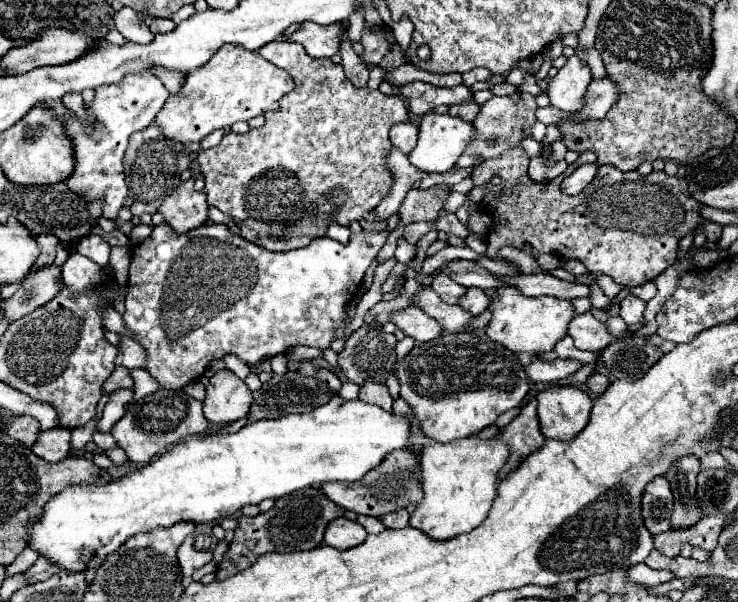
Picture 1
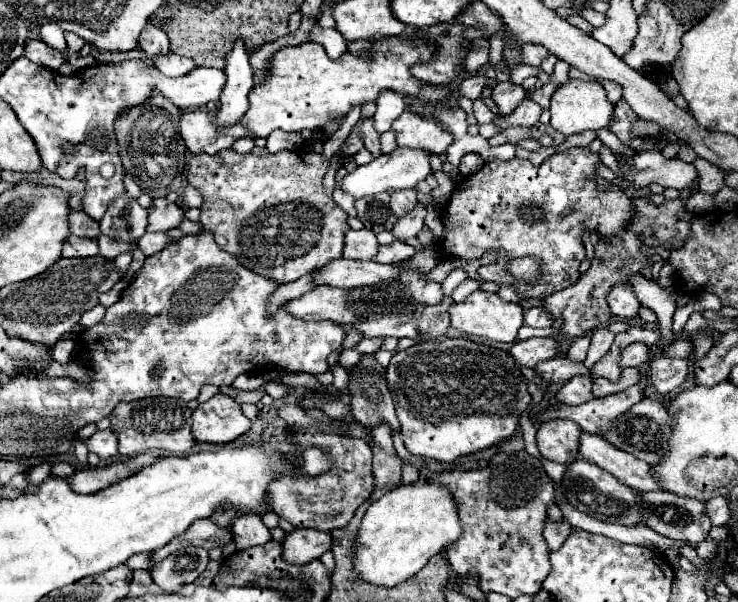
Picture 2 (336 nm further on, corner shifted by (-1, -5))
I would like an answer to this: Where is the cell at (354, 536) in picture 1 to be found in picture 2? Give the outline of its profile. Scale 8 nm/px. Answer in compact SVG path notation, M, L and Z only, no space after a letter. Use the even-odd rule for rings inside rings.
M296 528L282 542L284 556L288 562L304 564L314 558L320 558L324 552L332 550L330 532L320 532L314 528Z

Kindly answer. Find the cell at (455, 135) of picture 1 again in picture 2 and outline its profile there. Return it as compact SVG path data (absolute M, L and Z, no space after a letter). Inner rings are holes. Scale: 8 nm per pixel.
M396 148L390 154L382 154L374 158L370 164L358 166L354 172L346 174L342 180L342 190L352 194L354 198L362 196L372 196L388 190L398 190L398 188L414 188L418 182L426 180L426 176L432 172L430 168L430 152L420 150L420 148Z

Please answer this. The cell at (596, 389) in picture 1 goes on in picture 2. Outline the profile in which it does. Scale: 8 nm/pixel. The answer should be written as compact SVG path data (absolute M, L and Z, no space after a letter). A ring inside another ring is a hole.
M574 376L572 380L568 380L556 394L558 402L562 404L570 404L570 406L578 406L584 404L588 400L594 400L592 394L592 378L590 376Z

